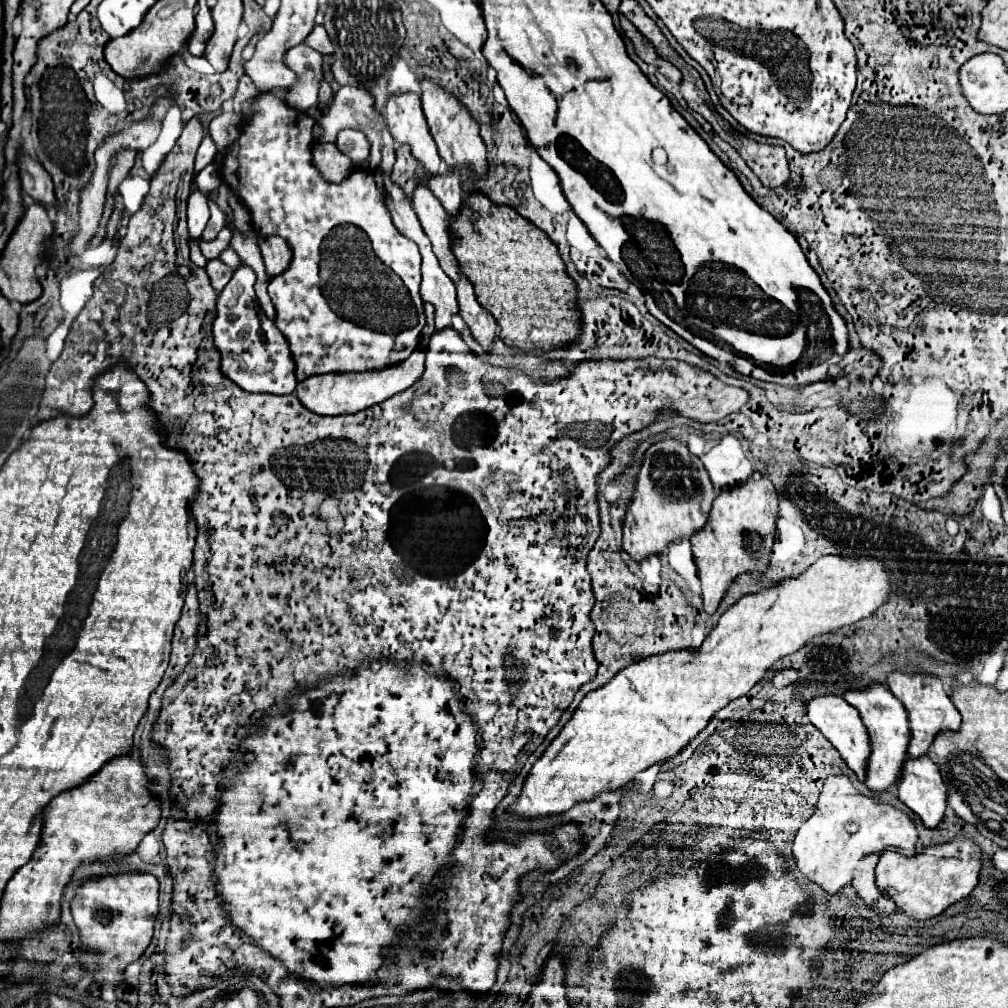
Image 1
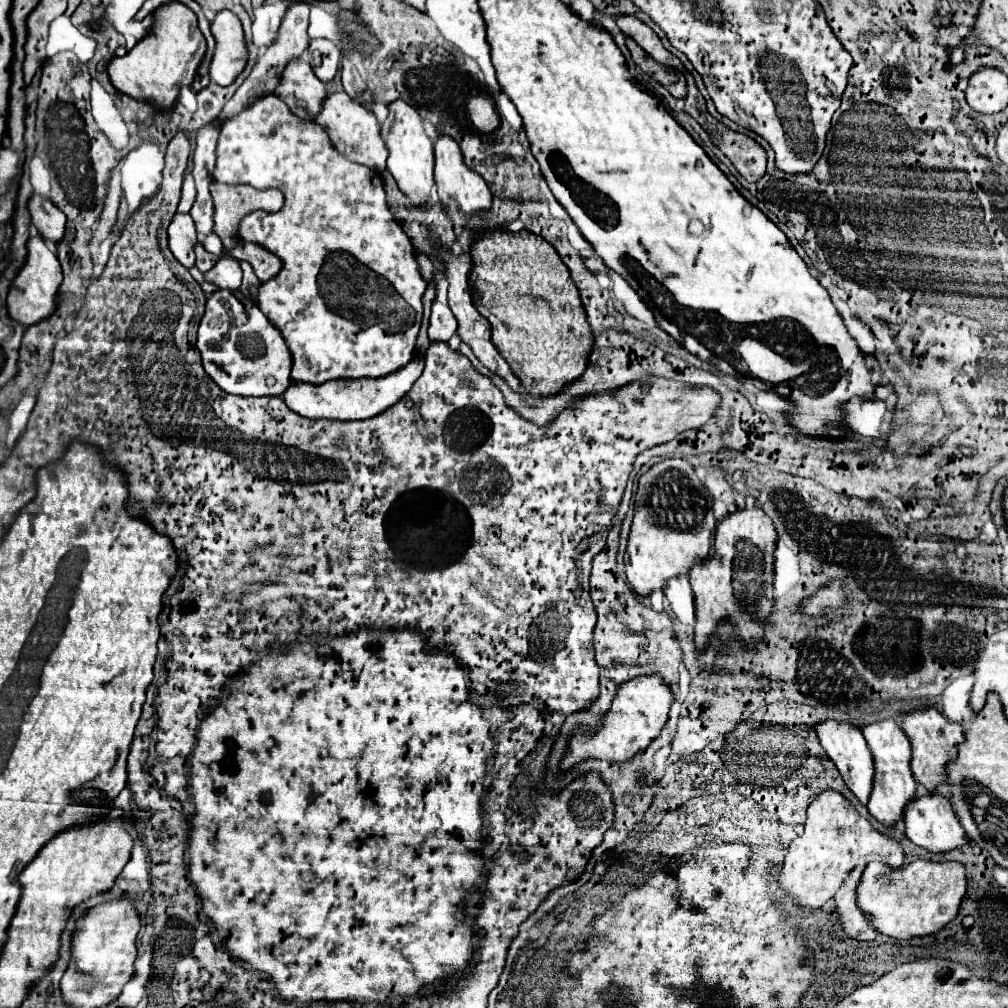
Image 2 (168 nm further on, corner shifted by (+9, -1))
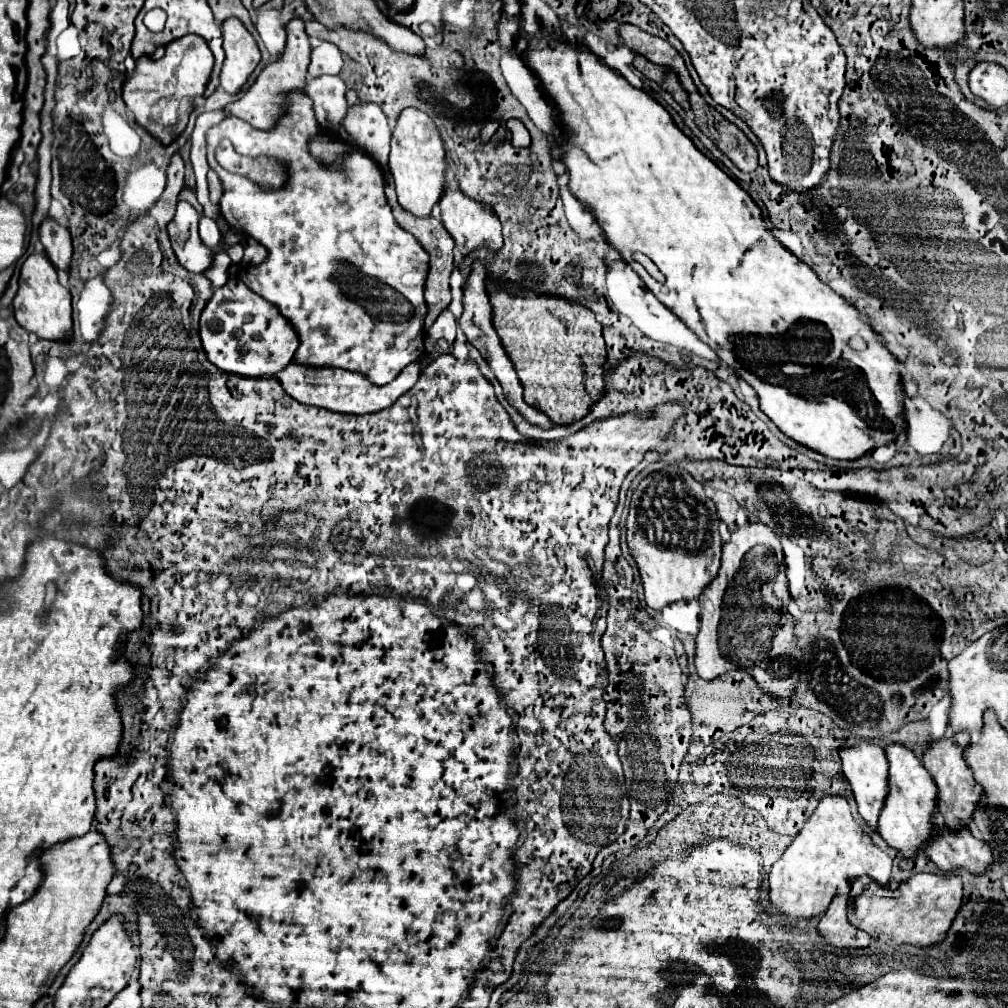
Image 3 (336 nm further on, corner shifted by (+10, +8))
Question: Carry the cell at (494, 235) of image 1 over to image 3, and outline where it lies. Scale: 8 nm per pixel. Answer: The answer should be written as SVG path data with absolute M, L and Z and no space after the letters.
M486 279L486 293L494 311L494 329L524 385L524 399L532 407L544 411L554 423L572 423L572 419L584 417L588 407L600 399L600 391L604 391L606 347L602 325L596 321L594 313L588 307L558 295L536 293L510 283L502 285L492 279Z

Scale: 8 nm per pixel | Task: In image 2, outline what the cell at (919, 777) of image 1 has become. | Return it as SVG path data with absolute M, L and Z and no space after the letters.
M941 794L919 796L911 804L907 804L907 808L905 808L905 834L913 844L925 848L931 854L945 854L945 852L961 848L969 842L963 826L959 824L959 820L951 808L951 802L945 800Z

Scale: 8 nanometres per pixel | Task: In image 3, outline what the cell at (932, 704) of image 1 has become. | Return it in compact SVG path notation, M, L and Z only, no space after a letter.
M960 731L948 739L942 737L938 741L930 741L924 755L922 755L922 765L926 767L926 771L932 775L932 779L938 785L938 811L942 813L946 827L968 825L972 811L982 795L982 787L974 781L972 771L962 757L962 751L966 749L968 743L970 743L970 733Z

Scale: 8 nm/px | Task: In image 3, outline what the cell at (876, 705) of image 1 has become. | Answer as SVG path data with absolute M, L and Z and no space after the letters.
M890 743L884 747L888 759L888 795L884 799L884 807L878 817L878 833L884 841L900 851L904 857L912 857L932 835L934 819L932 813L936 811L936 797L938 789L930 773L922 767L920 759L902 743Z

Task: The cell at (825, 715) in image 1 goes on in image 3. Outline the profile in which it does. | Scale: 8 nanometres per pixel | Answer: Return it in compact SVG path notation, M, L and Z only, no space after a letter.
M862 741L852 747L840 747L840 759L842 759L844 777L848 779L852 791L854 791L854 797L858 803L858 813L862 815L862 819L868 825L872 825L876 829L876 819L880 815L880 807L884 805L884 795L888 793L888 787L886 787L888 785L888 759L884 755L884 749L874 743Z

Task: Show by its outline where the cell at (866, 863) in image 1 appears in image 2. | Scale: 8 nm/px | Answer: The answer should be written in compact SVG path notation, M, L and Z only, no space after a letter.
M863 866L855 868L851 872L851 876L847 878L845 888L839 888L839 892L835 894L835 900L837 900L835 910L839 914L841 928L845 930L845 934L849 938L853 938L853 940L875 940L877 932L869 926L867 916L857 908L857 902L855 902L855 888L859 884L861 872L863 872Z

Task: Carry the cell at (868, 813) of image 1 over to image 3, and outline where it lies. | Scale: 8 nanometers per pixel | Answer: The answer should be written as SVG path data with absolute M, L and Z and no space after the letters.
M824 795L780 861L772 865L770 901L778 911L786 913L794 925L794 919L824 913L844 879L854 881L860 875L868 875L878 883L888 883L890 871L892 857L876 847L870 835L854 821L846 797Z

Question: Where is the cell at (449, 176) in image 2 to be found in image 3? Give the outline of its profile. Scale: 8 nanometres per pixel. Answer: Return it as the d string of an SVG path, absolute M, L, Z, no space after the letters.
M450 183L446 185L444 195L442 195L438 205L440 205L440 211L442 211L442 223L448 229L448 233L454 237L462 255L468 255L472 249L478 249L484 243L488 243L490 249L502 247L502 225L496 217L496 213L492 211L492 207L486 207L478 199L464 195L458 187L452 189Z

